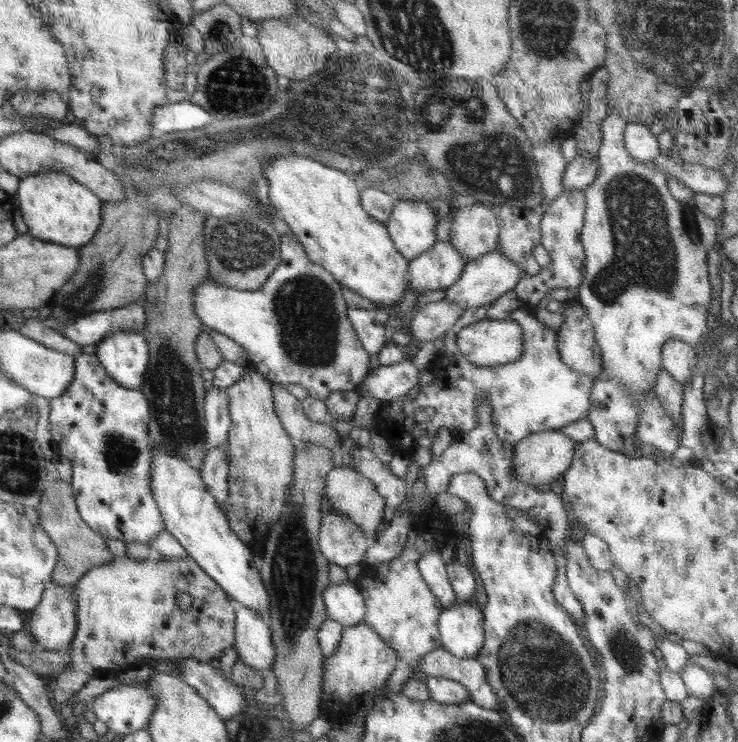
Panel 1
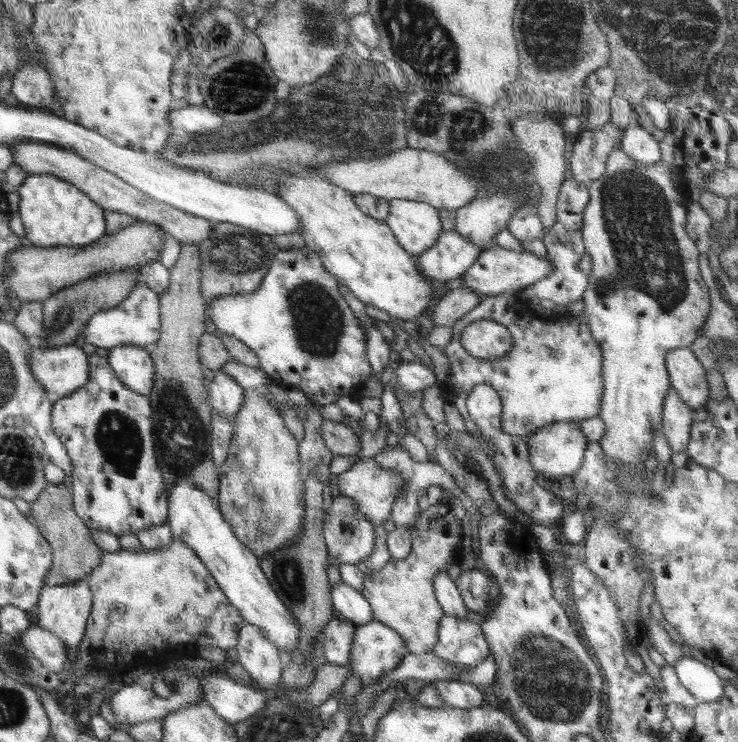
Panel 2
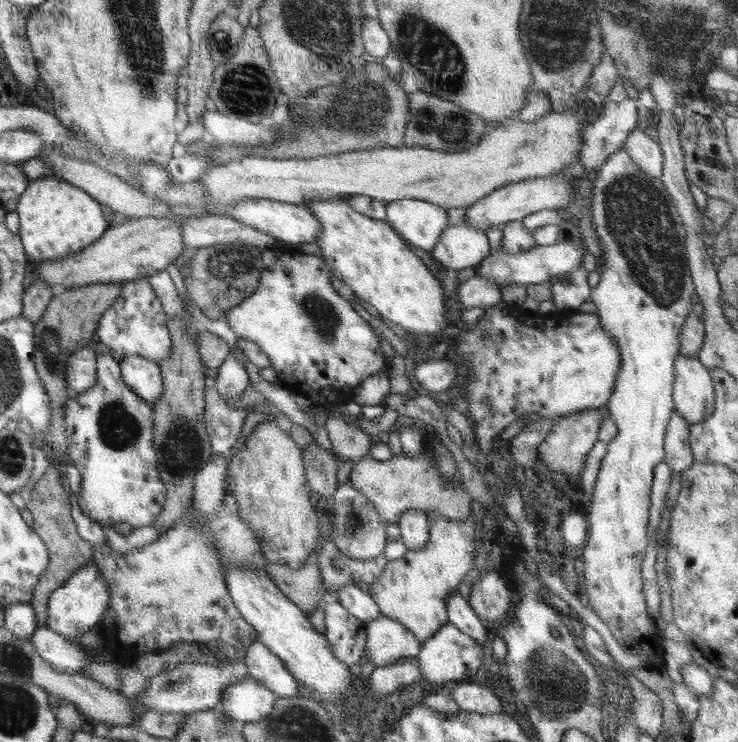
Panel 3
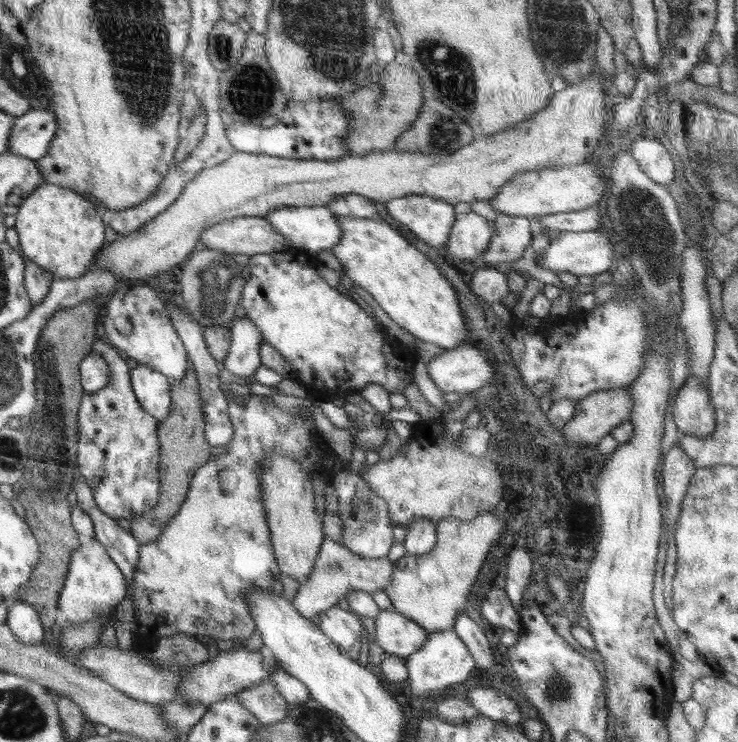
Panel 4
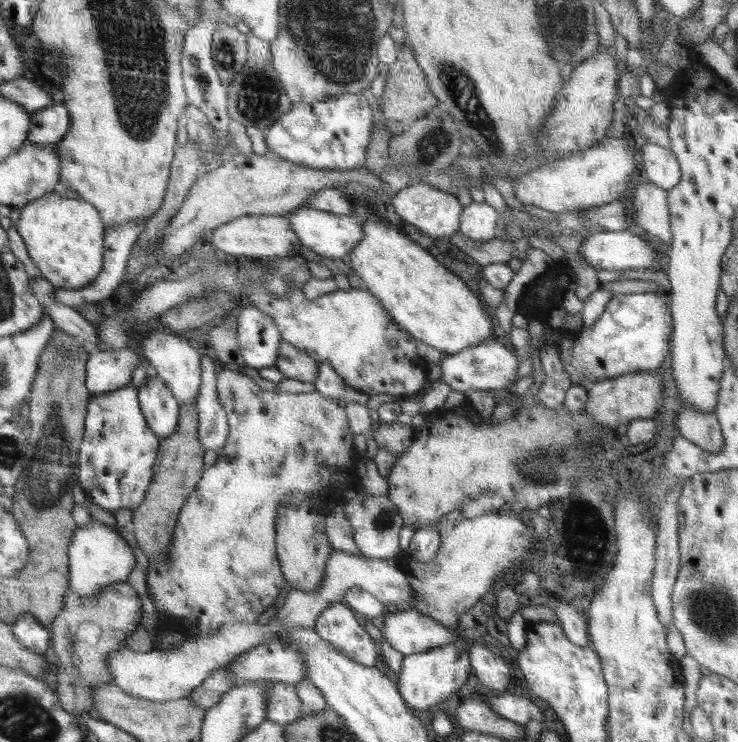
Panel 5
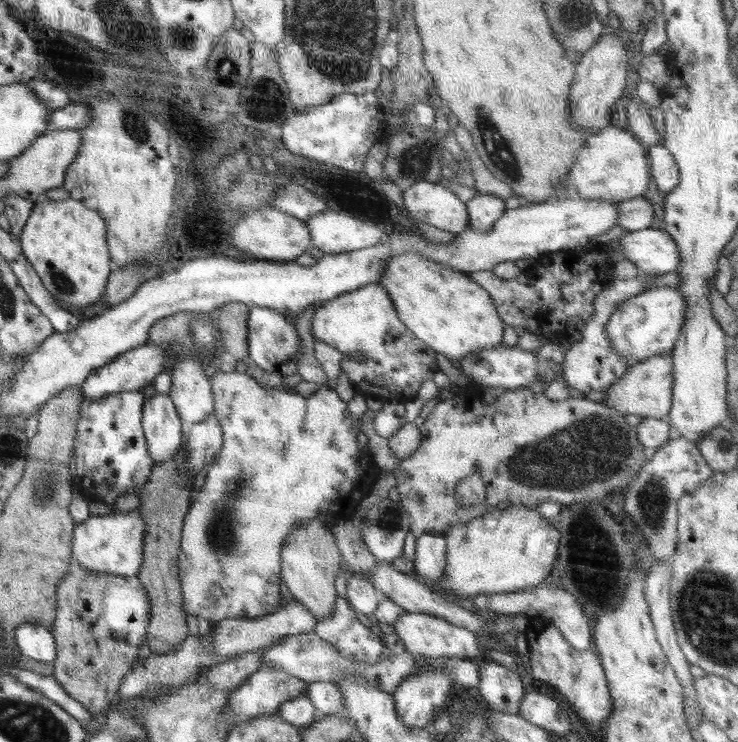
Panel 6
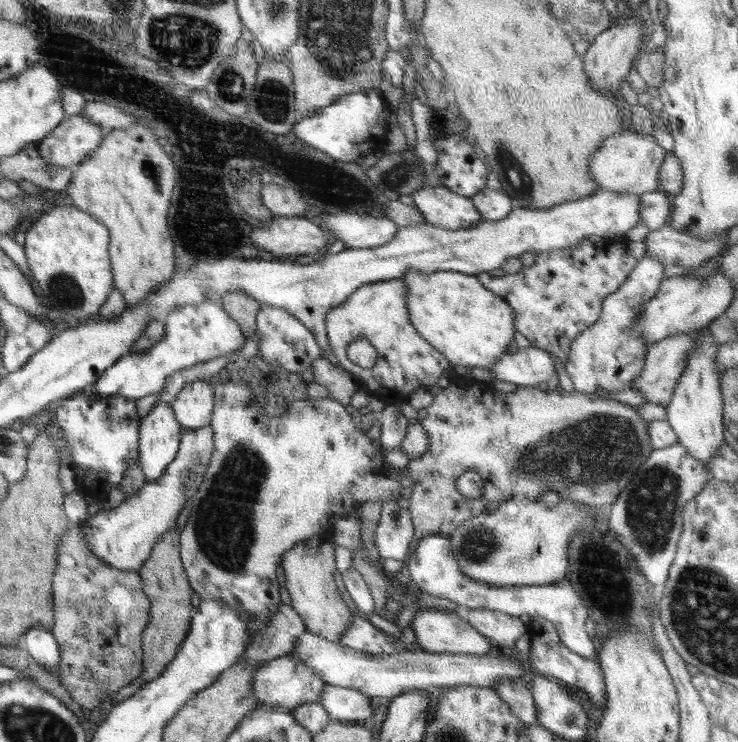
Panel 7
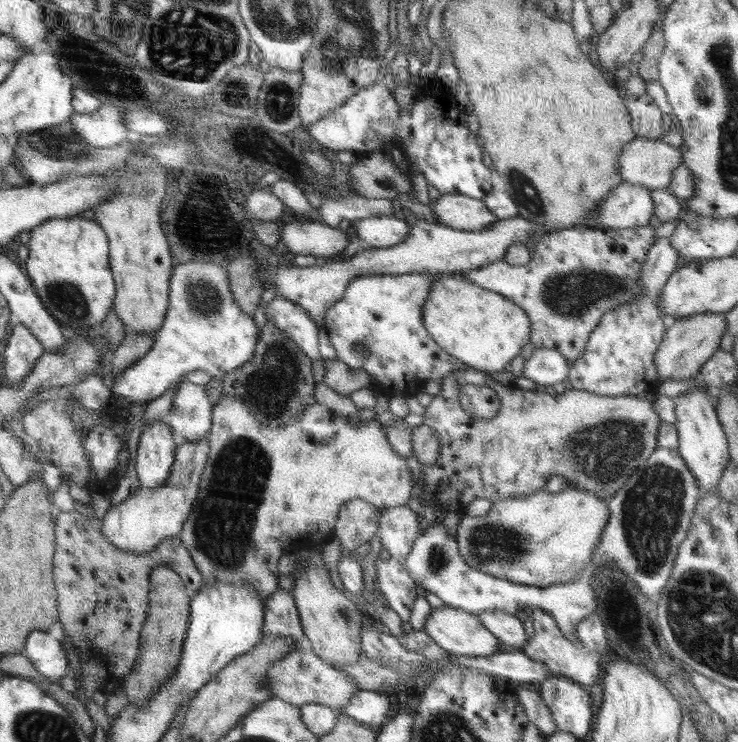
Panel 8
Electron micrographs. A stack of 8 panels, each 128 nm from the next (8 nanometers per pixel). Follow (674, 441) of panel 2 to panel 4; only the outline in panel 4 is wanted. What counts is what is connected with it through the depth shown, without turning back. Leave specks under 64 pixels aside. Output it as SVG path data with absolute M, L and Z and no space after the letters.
M680 440L675 443L661 464L664 496L666 496L666 528L668 536L674 530L682 512L682 501L686 494L690 477L695 471L694 463L682 450Z

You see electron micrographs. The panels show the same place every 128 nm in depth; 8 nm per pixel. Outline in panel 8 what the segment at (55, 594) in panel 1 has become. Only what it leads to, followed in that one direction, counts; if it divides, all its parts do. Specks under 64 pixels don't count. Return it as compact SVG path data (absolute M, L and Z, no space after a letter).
M206 436L195 441L184 441L177 446L175 459L165 483L156 488L140 486L126 500L113 505L104 518L97 524L100 532L116 547L132 554L150 552L158 546L166 537L178 535L182 530L183 522L186 522L192 511L195 498L200 488L200 475L202 474L210 452L209 438Z

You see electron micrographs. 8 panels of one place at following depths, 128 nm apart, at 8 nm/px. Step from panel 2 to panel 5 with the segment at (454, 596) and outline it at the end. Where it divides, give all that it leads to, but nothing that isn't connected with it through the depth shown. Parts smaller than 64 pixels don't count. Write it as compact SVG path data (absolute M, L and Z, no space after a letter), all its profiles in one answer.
M477 643L469 648L471 669L476 672L478 680L488 686L493 696L495 693L504 691L510 684L510 666L505 665L501 656L496 656L494 650L484 648Z

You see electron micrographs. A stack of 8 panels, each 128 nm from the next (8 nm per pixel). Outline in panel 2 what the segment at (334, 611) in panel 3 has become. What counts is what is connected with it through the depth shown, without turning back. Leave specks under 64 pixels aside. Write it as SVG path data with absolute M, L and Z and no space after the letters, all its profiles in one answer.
M334 615L322 628L320 642L326 663L347 664L357 624Z

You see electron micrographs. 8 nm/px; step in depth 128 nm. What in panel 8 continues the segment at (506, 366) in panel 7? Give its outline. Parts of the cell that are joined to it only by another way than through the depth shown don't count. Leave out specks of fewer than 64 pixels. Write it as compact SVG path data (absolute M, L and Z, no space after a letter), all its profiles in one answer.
M535 348L532 356L524 362L523 377L538 384L540 388L564 382L572 363L566 361L555 349Z

